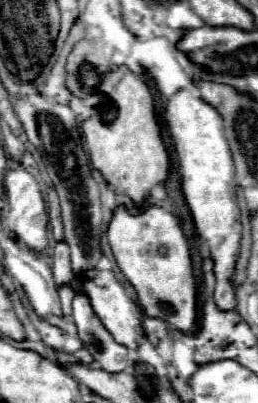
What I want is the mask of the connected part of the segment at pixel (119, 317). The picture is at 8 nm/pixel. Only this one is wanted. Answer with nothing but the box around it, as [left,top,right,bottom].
[69,268,143,348]

